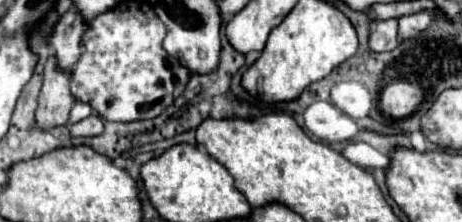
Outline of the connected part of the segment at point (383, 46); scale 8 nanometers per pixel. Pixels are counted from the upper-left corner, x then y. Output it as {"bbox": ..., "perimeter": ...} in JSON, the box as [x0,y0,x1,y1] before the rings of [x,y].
{"bbox":[370,19,398,51],"perimeter":[[[398,19],[374,21],[370,27],[370,49],[392,51],[398,45]]]}

